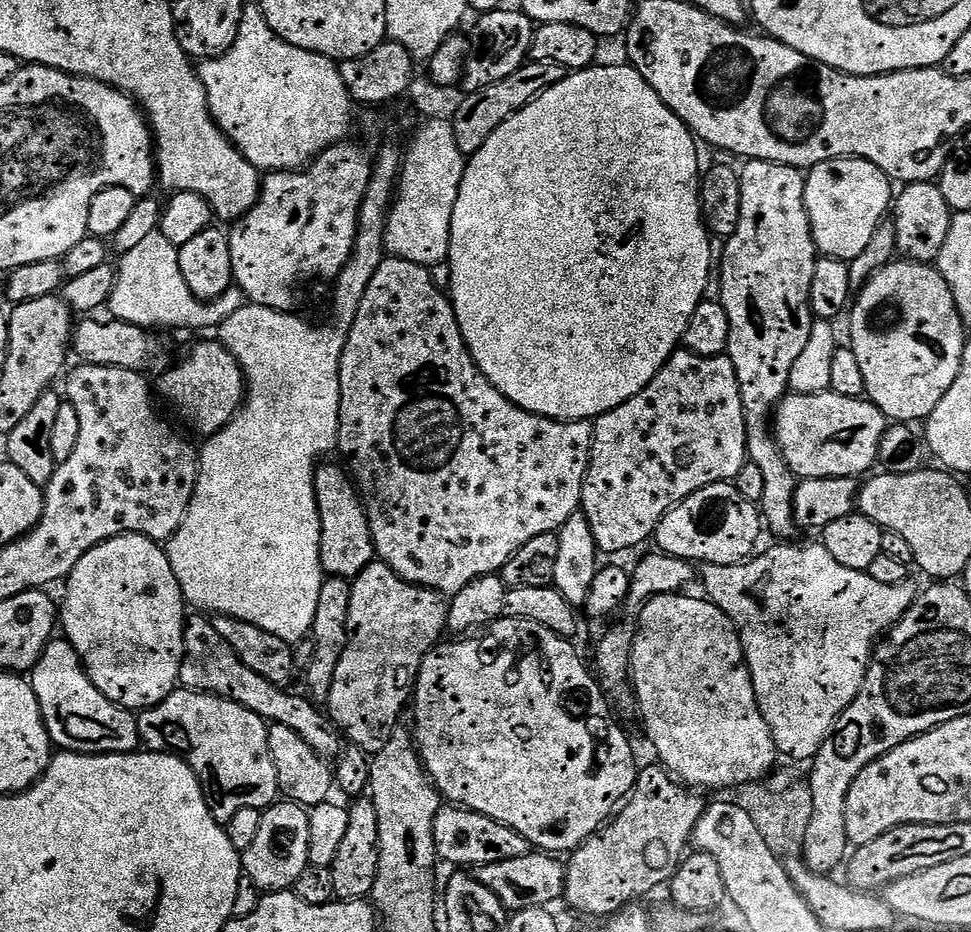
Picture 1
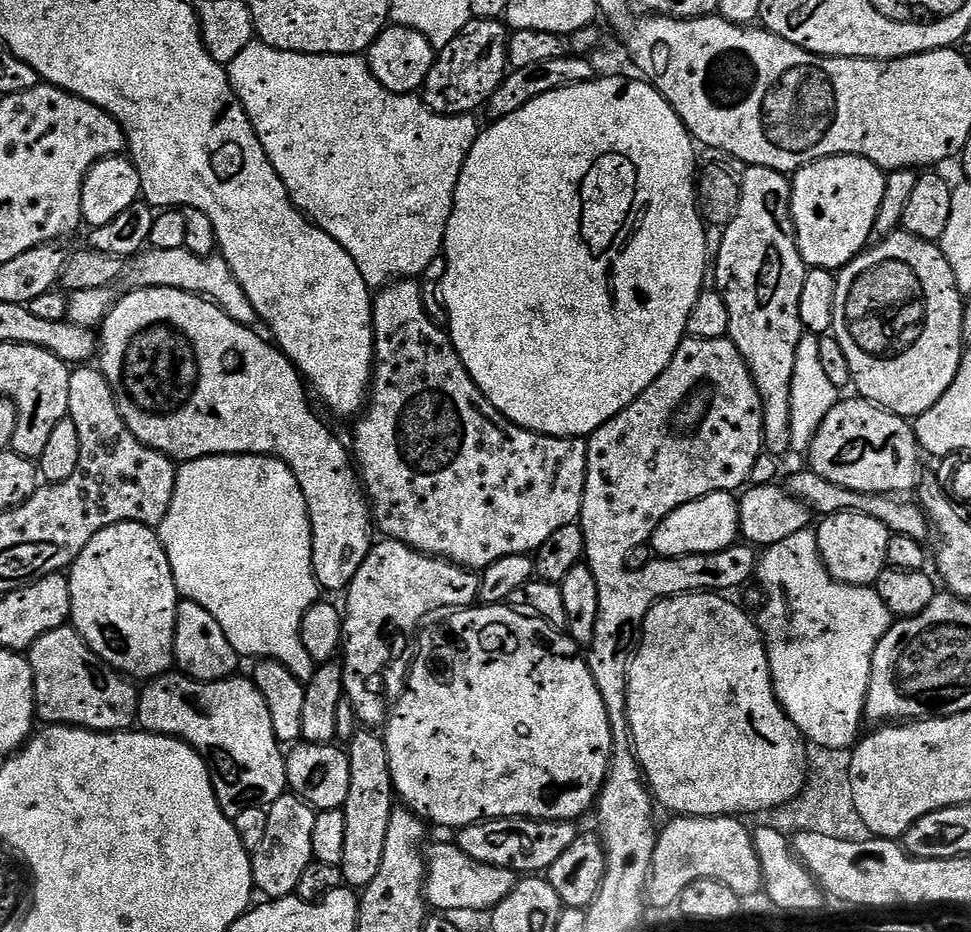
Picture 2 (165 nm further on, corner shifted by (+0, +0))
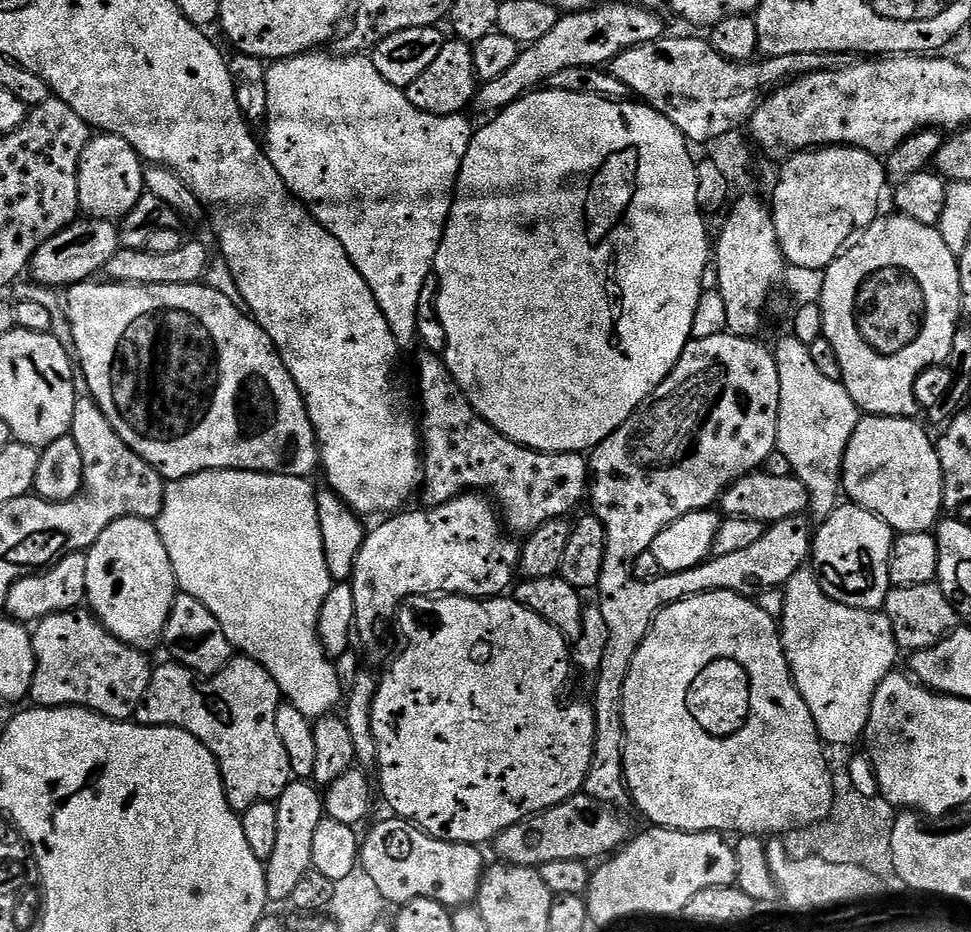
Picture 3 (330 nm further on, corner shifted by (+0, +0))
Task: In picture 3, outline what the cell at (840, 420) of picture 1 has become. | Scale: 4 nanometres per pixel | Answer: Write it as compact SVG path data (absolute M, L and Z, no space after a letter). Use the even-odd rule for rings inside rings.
M865 415L858 422L858 426L854 430L854 434L850 438L850 442L846 446L846 454L844 455L844 469L840 475L842 481L842 489L851 503L857 504L859 508L870 510L878 518L882 518L882 522L886 522L892 527L893 533L899 534L902 532L932 532L935 529L938 521L941 519L942 513L945 511L946 505L944 502L944 475L942 474L942 462L936 453L936 444L928 437L929 429L923 423L919 424L919 419L909 418L906 416L873 416Z

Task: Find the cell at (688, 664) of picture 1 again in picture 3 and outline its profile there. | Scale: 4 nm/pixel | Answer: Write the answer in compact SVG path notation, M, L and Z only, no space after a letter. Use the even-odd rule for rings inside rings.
M707 592L679 600L663 608L654 618L646 638L632 659L630 674L624 687L624 782L632 793L632 804L649 821L649 825L675 832L736 832L740 836L780 838L783 832L796 832L811 824L821 824L832 812L836 788L832 785L833 769L824 757L826 745L820 739L810 706L798 690L784 653L781 625L747 595L739 592Z

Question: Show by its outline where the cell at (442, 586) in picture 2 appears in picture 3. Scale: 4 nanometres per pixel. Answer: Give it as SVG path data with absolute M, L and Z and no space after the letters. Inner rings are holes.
M465 494L435 506L420 506L417 512L401 511L389 515L376 529L369 531L364 545L356 559L352 571L352 593L356 611L355 635L364 640L372 640L376 648L384 644L384 639L394 632L394 621L400 605L410 596L439 597L441 594L471 596L473 598L496 598L513 587L520 566L521 545L511 540L506 533L502 516L493 501L484 494Z

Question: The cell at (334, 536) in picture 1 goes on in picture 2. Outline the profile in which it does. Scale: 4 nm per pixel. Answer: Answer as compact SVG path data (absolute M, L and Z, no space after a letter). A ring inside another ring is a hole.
M136 288L135 290L129 290L130 292L124 294L117 299L116 303L113 305L111 312L105 317L103 323L99 325L98 328L98 367L101 372L103 372L105 378L108 379L108 384L112 388L112 393L114 398L118 402L118 410L122 414L122 418L126 422L126 426L134 434L134 438L138 438L143 444L147 444L148 447L154 449L156 452L161 452L162 455L168 457L169 460L173 462L187 462L189 460L201 460L207 456L273 456L276 460L282 461L288 469L294 474L294 478L298 478L298 482L302 486L302 494L306 498L306 506L308 507L308 517L312 523L312 565L314 566L314 574L316 575L317 585L321 589L324 588L328 592L340 592L343 593L350 586L350 582L354 578L354 574L358 574L358 570L362 566L362 562L366 562L366 558L370 554L372 545L374 543L374 537L372 537L372 532L374 536L374 517L370 507L370 501L362 487L362 481L358 475L357 465L354 463L353 453L350 451L349 445L347 443L343 444L322 421L316 417L316 412L312 409L312 404L308 401L308 396L310 397L309 389L306 387L306 381L303 376L301 376L299 370L292 365L291 360L276 347L275 343L271 339L259 336L255 331L255 327L248 327L246 325L239 324L236 321L232 321L230 314L223 311L219 305L212 299L208 299L204 295L196 295L194 293L188 293L186 290L172 289L172 288Z

